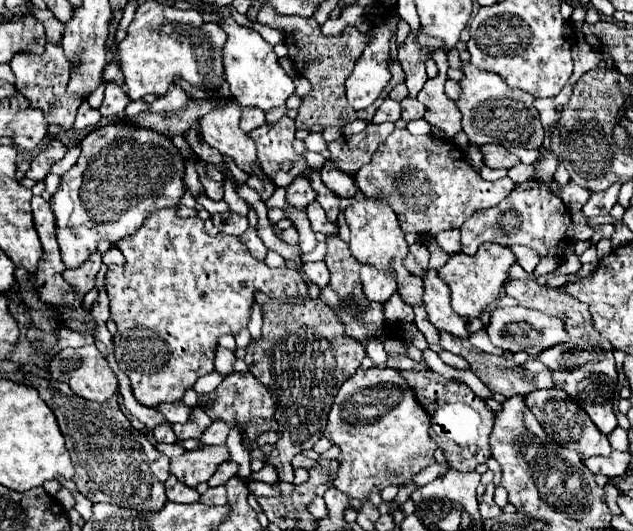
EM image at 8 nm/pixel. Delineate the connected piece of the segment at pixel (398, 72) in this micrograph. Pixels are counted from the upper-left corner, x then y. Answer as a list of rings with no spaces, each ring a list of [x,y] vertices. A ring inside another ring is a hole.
[[[390,61],[390,65],[394,65],[394,73],[392,73],[392,79],[390,79],[390,83],[388,83],[388,87],[386,87],[384,95],[388,95],[388,93],[390,93],[390,89],[392,89],[394,85],[404,83],[404,79],[406,79],[406,75],[404,75],[404,71],[402,71],[402,67],[400,67],[400,63],[398,63],[398,61]]]

